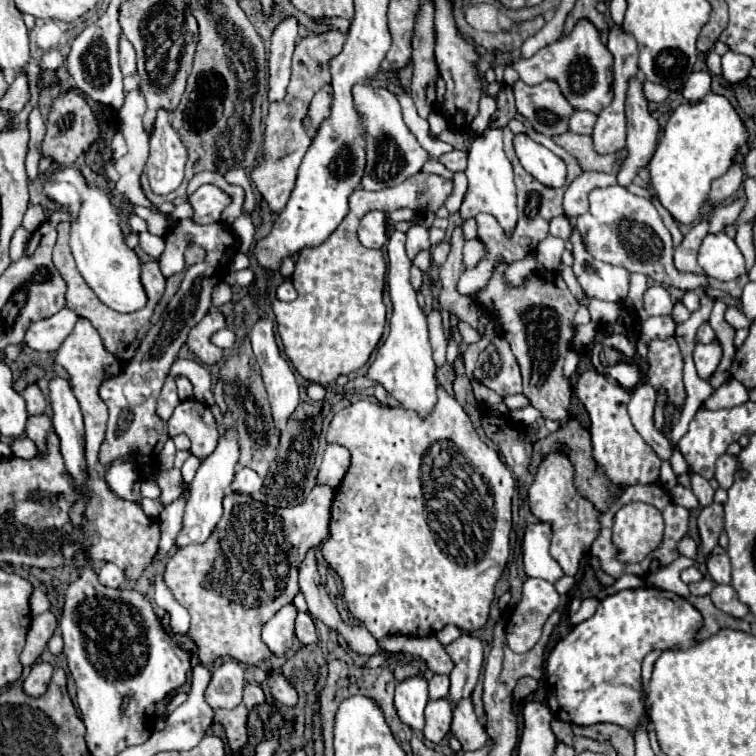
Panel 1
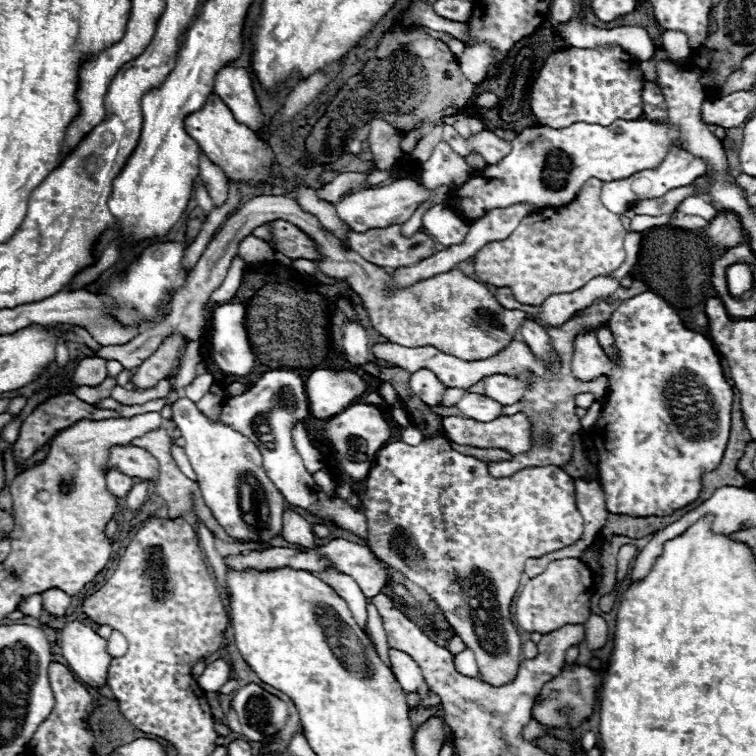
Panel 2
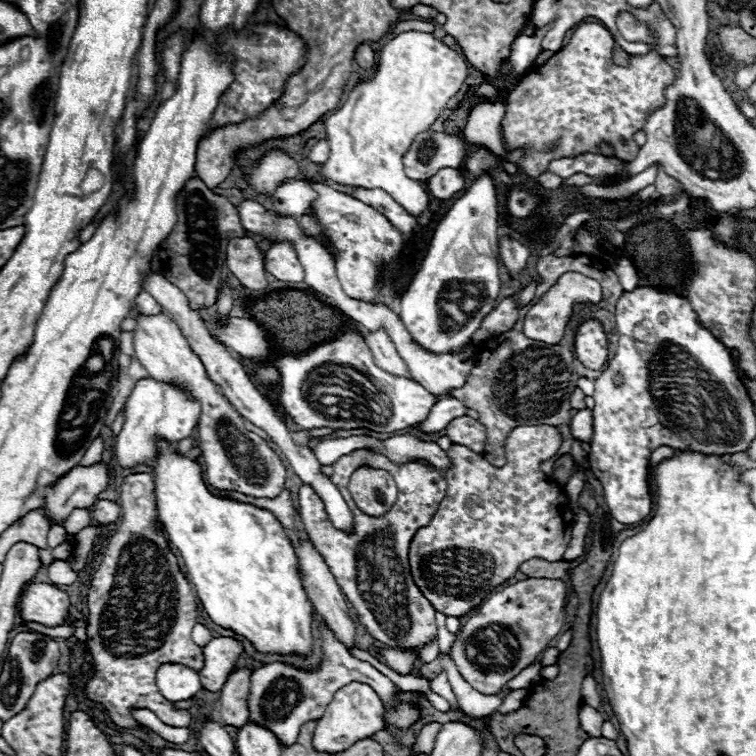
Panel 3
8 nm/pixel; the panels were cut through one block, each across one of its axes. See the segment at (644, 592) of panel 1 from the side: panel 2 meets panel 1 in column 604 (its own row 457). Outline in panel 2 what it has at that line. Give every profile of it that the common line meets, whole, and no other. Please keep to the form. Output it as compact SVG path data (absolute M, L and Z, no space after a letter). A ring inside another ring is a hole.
M652 292L624 300L612 312L610 328L620 358L606 372L610 376L608 398L598 422L590 428L590 438L598 450L598 480L604 490L606 508L628 516L668 516L694 502L702 490L702 472L714 470L720 464L730 438L734 388L724 378L712 340L688 330L676 310Z

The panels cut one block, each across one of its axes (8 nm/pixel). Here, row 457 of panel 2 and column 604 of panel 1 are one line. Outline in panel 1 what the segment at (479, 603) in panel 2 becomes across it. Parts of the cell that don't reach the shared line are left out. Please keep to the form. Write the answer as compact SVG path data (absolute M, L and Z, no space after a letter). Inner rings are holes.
M590 370L578 378L576 396L582 400L584 408L588 410L594 460L598 462L602 472L614 484L624 484L624 486L658 482L660 458L656 458L656 452L644 442L644 438L640 438L640 434L632 426L630 416L626 412L626 404L630 400L630 390L624 390L610 378L598 374L596 370Z

